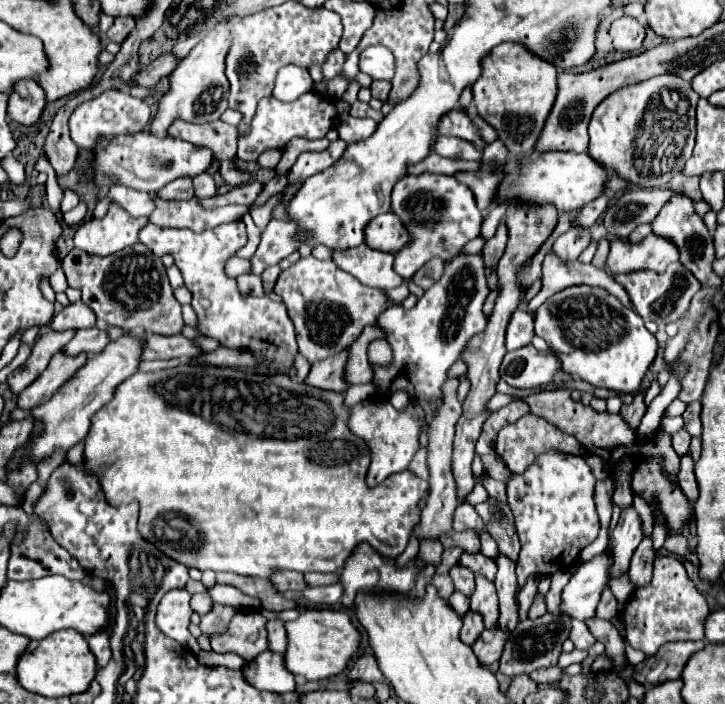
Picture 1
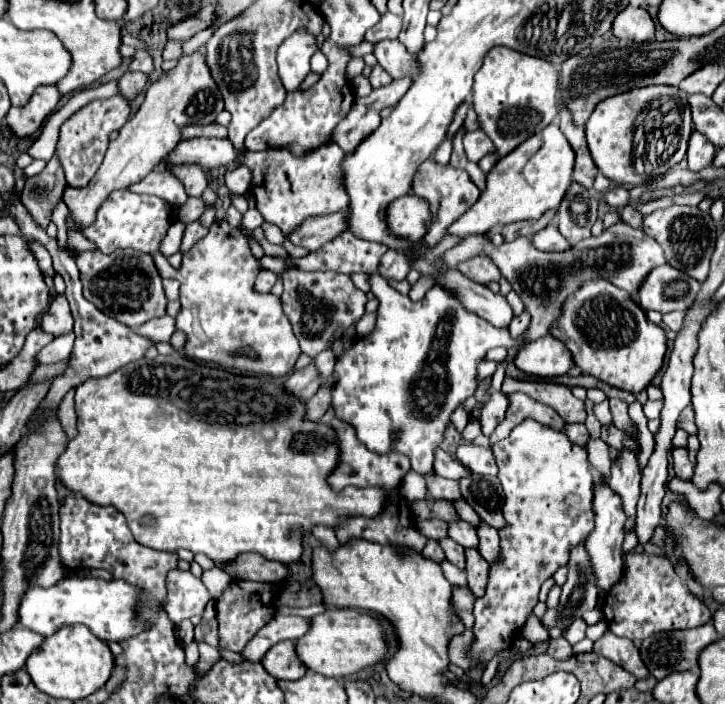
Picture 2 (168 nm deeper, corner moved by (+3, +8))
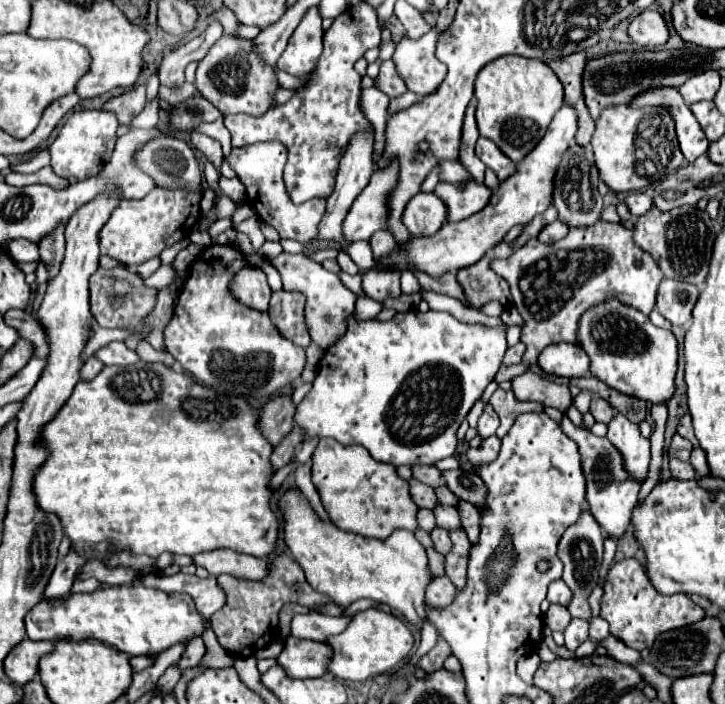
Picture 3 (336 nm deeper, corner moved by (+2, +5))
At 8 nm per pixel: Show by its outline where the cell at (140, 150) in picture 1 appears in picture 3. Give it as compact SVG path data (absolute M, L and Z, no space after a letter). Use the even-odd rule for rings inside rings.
M256 143L248 147L238 147L238 149L234 147L226 157L226 161L244 183L248 203L256 209L258 217L264 223L272 225L280 233L280 239L294 239L306 245L318 235L318 225L326 213L328 197L316 197L302 205L292 203L282 179L282 171L286 165L286 147L282 143Z

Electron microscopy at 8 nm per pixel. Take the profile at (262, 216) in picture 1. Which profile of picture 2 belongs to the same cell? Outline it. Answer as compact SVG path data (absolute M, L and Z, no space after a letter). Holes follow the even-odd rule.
M251 208L251 210L247 210L245 214L243 214L243 220L241 220L241 228L247 228L247 230L255 230L257 226L261 226L263 224L263 216L255 210L255 208Z

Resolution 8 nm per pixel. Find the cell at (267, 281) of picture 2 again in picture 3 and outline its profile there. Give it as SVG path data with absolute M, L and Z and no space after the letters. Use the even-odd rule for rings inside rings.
M244 269L236 273L236 279L232 281L232 295L248 303L248 307L266 311L272 291L262 269Z

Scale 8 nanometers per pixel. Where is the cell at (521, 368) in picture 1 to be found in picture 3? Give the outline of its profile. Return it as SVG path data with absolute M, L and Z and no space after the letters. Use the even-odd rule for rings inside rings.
M556 343L552 347L546 347L538 355L538 365L548 375L572 377L572 375L564 375L564 373L582 373L582 375L586 375L588 367L590 367L590 359L574 343Z

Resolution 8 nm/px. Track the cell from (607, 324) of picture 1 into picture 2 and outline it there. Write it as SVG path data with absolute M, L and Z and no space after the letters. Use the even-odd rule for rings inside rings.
M591 280L571 294L563 306L559 322L551 328L551 334L565 342L583 374L635 394L653 382L667 352L667 336L663 328L653 324L645 316L645 310L639 308L625 290L607 280Z

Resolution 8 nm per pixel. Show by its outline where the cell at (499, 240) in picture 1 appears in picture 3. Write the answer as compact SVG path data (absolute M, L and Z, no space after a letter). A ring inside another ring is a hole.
M484 255L478 263L462 267L456 275L464 293L472 301L472 307L480 307L490 299L498 299L504 307L510 307L510 287L508 283L490 269L490 255Z

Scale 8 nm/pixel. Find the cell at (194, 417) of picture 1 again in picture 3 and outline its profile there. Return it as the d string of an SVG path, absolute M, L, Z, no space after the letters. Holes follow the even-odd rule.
M140 361L126 367L104 367L92 381L84 381L84 383L80 381L74 387L72 397L60 409L56 419L52 419L48 427L42 431L42 443L50 447L52 453L36 475L36 483L34 483L36 501L40 503L44 511L56 513L62 519L64 533L72 539L72 545L76 547L76 551L80 551L88 559L104 559L108 555L106 547L112 547L112 549L130 547L132 553L136 555L144 553L150 557L158 557L164 551L172 551L178 555L198 555L202 551L214 551L214 549L226 547L226 549L254 555L254 557L268 557L270 553L276 551L280 523L276 513L270 507L270 499L272 499L270 479L274 475L270 455L274 447L264 437L258 421L260 421L260 411L254 409L246 397L208 389L196 383L190 375L180 373L164 363Z

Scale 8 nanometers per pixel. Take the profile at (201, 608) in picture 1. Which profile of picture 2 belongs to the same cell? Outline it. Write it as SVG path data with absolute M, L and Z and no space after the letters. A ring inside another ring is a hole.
M213 566L211 570L205 570L203 576L201 576L201 580L203 580L205 588L211 592L213 600L215 600L215 598L217 598L217 596L227 588L227 584L231 582L231 578L225 576L225 572L219 570L217 566Z

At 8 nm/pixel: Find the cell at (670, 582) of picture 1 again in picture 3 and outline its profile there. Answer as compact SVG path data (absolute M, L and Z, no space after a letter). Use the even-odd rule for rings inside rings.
M622 559L612 565L608 573L608 583L604 587L602 597L602 619L610 623L610 633L624 641L624 645L644 651L650 649L656 635L664 631L672 631L678 627L686 627L696 623L698 619L704 619L706 613L702 607L694 605L688 595L662 595L654 589L654 585L648 579L648 569L638 559Z

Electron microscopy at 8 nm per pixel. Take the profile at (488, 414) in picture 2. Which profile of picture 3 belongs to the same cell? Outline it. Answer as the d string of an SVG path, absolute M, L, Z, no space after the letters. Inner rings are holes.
M488 403L488 405L484 407L484 413L482 413L480 421L478 421L478 433L480 433L482 437L490 437L490 435L496 433L498 425L500 425L500 419L498 419L494 407Z

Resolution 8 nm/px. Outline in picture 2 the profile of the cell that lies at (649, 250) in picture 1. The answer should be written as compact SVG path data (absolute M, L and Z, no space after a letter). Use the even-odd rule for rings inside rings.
M619 222L603 230L599 236L589 236L587 240L581 240L579 244L571 246L567 252L539 252L535 250L529 238L515 238L513 242L497 248L487 236L467 236L455 248L447 250L443 254L443 260L451 268L455 268L459 262L475 258L475 256L489 256L493 260L493 264L501 270L501 274L511 284L513 292L521 298L521 302L525 304L525 310L531 316L529 328L525 332L525 340L509 348L507 366L513 366L515 356L519 354L523 346L549 334L551 326L561 316L561 308L567 296L577 292L583 282L603 278L619 286L621 290L627 290L633 298L637 298L639 284L643 284L643 280L653 268L665 262L663 248L659 248L659 244L651 236L647 236L643 230L631 228L625 222Z

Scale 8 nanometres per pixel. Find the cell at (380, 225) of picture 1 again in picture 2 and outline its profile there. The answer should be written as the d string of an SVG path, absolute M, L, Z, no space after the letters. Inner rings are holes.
M407 194L397 198L395 204L387 208L387 224L389 230L405 240L421 240L427 232L427 224L431 218L431 210L427 208L427 200L415 194Z

